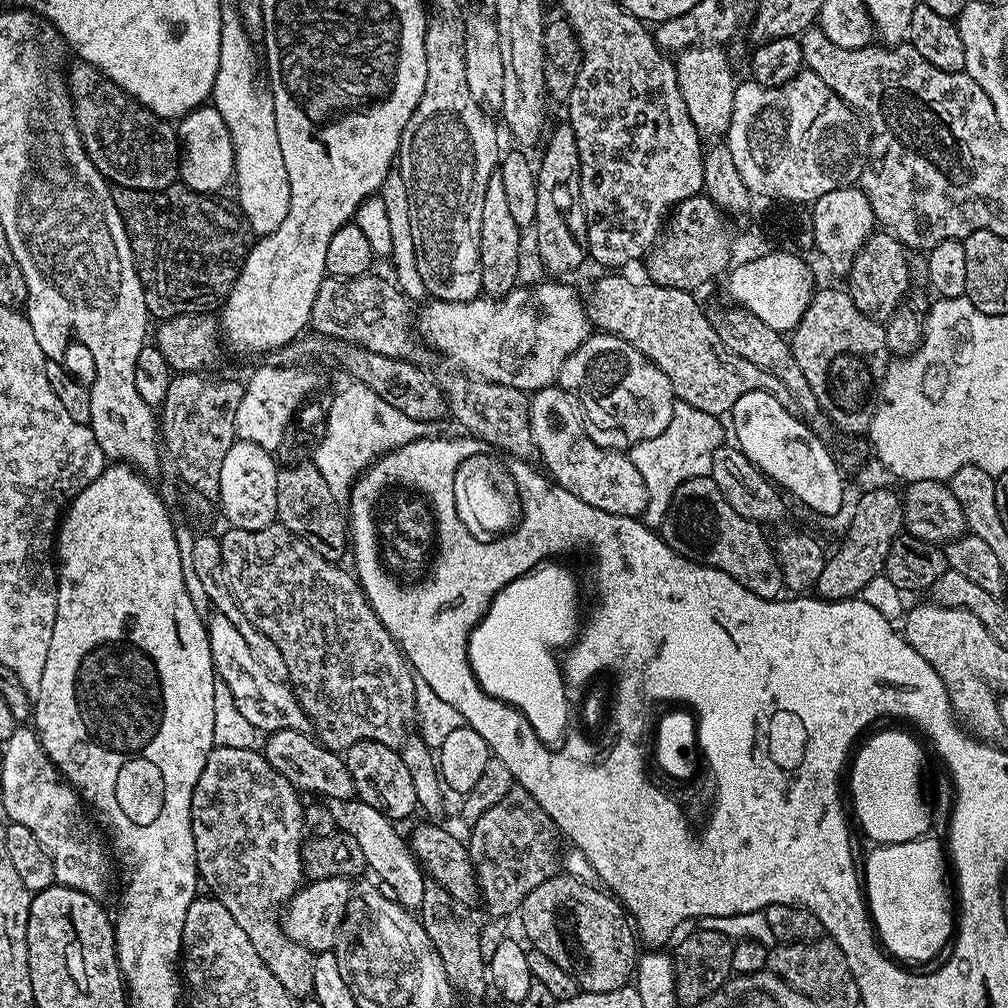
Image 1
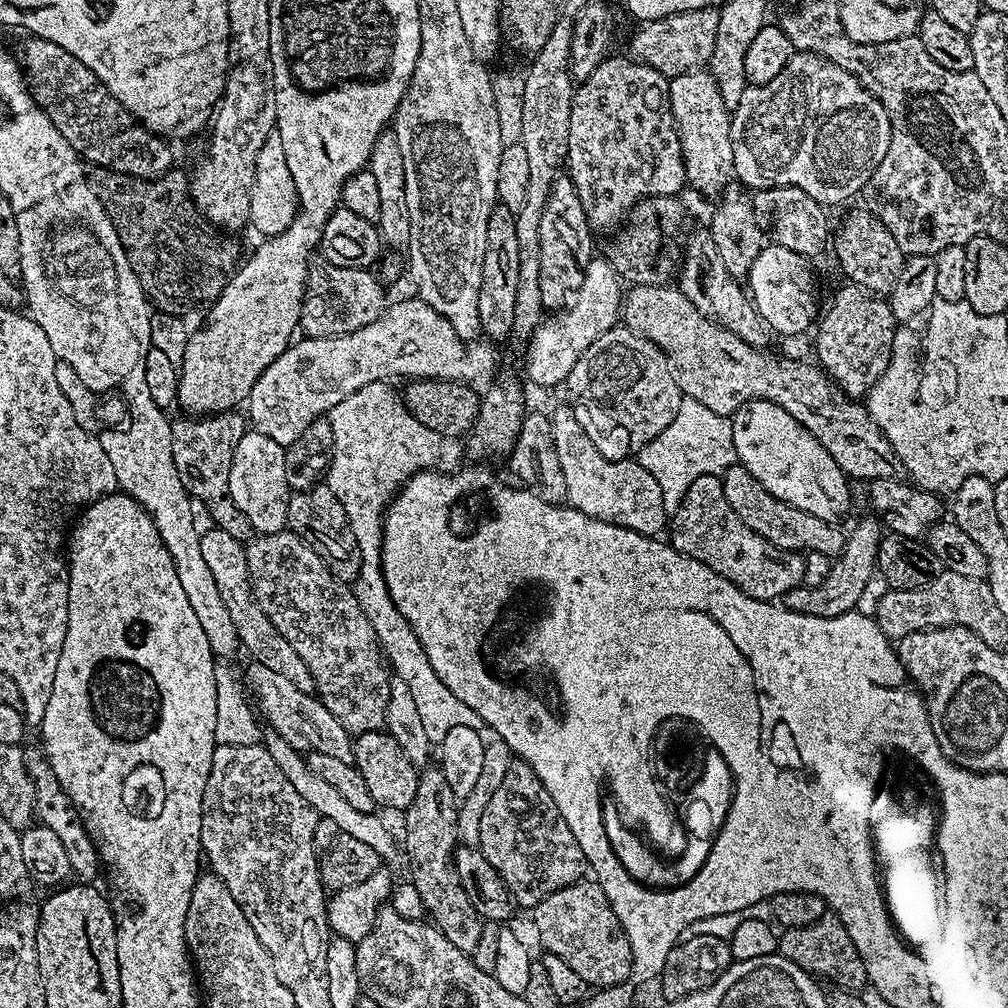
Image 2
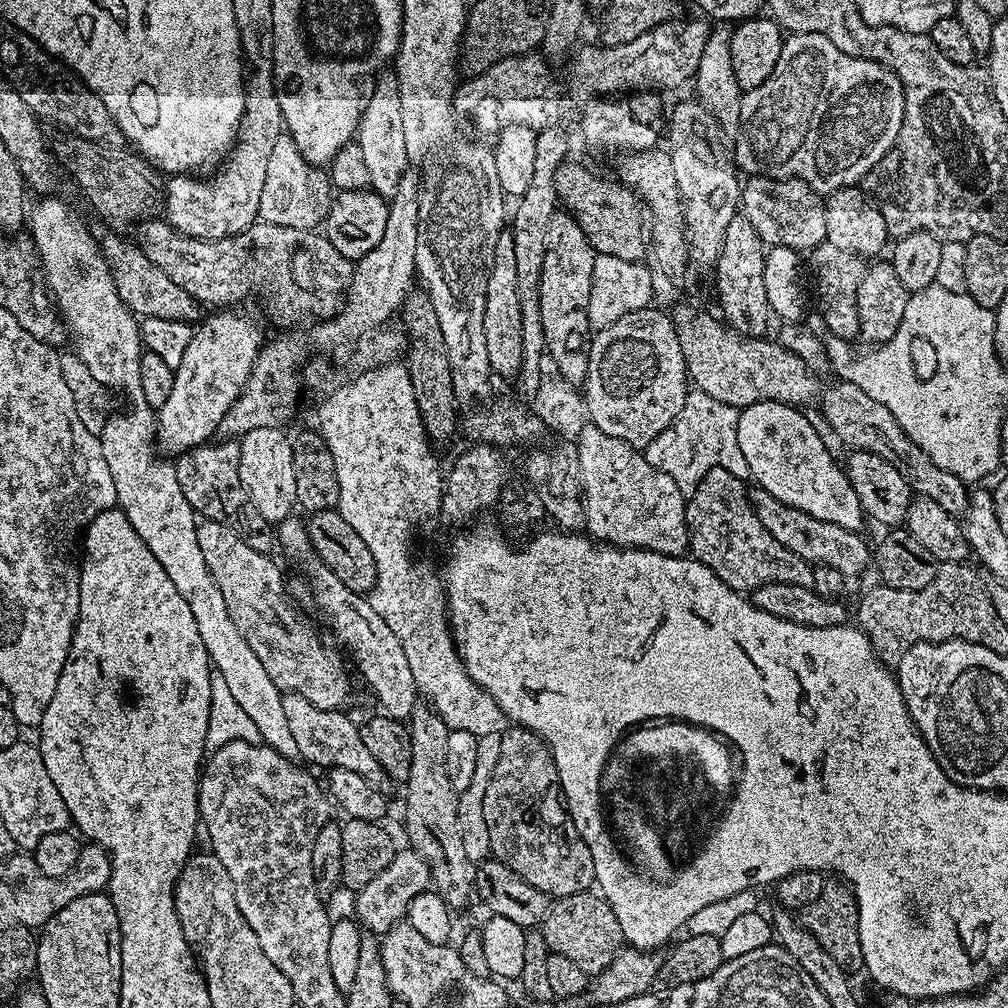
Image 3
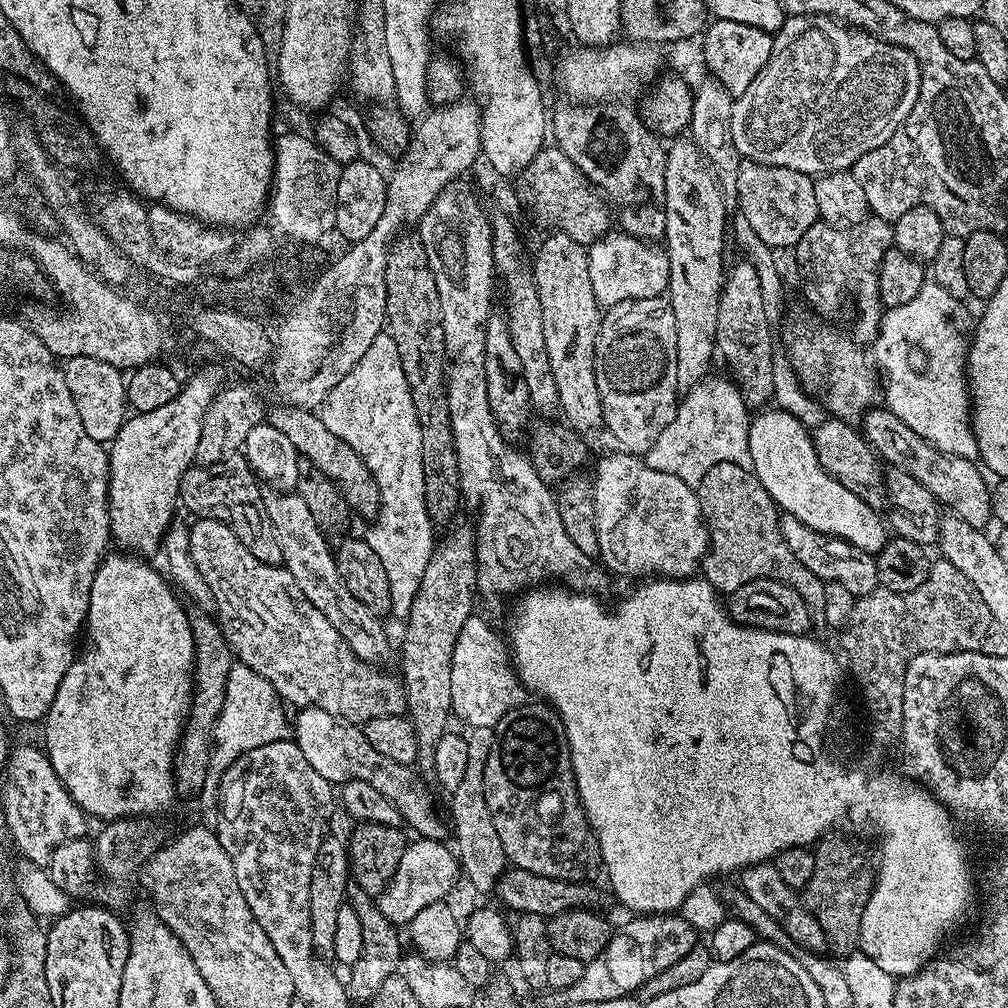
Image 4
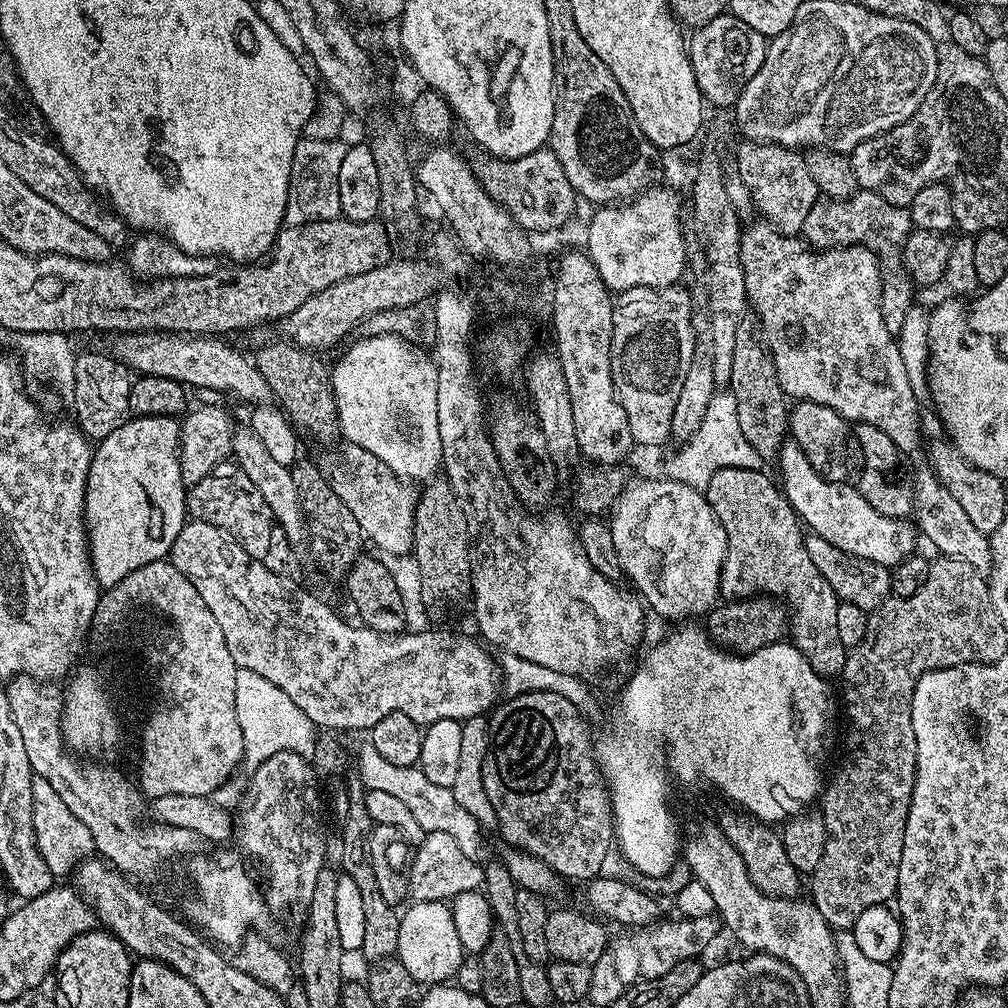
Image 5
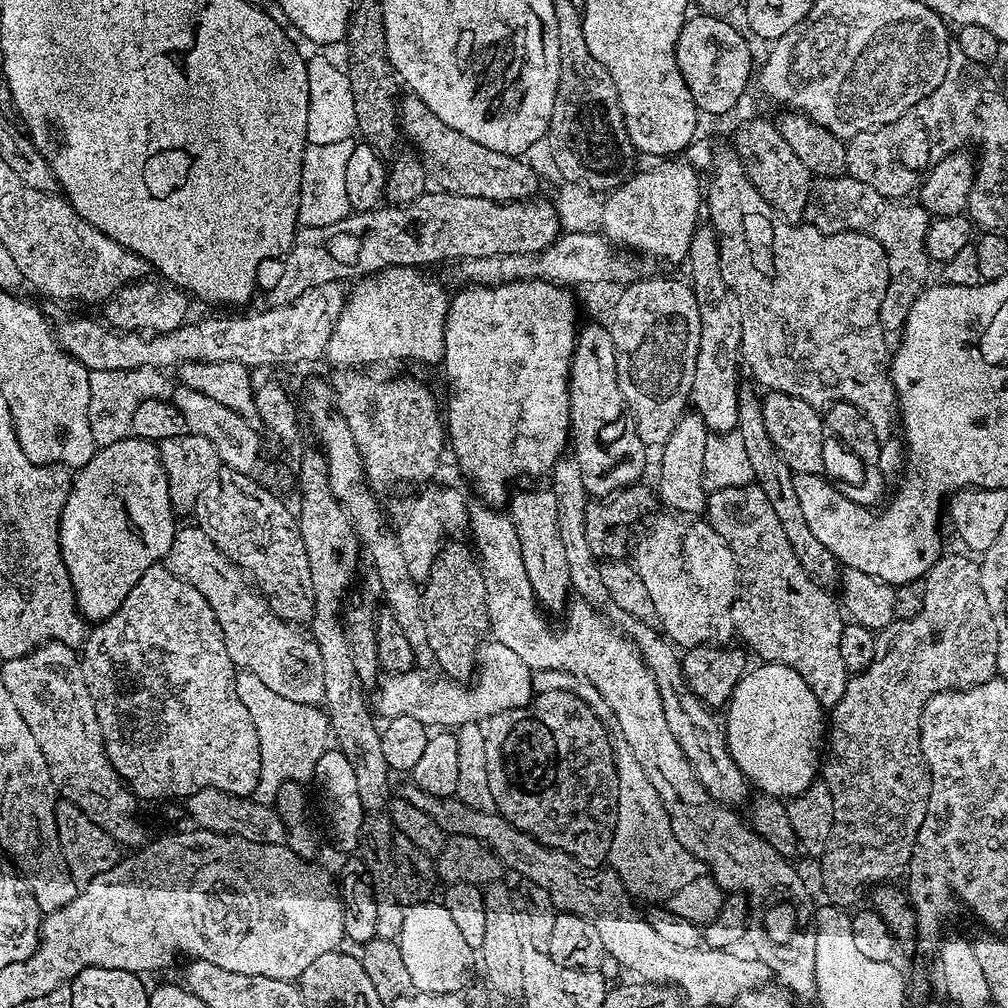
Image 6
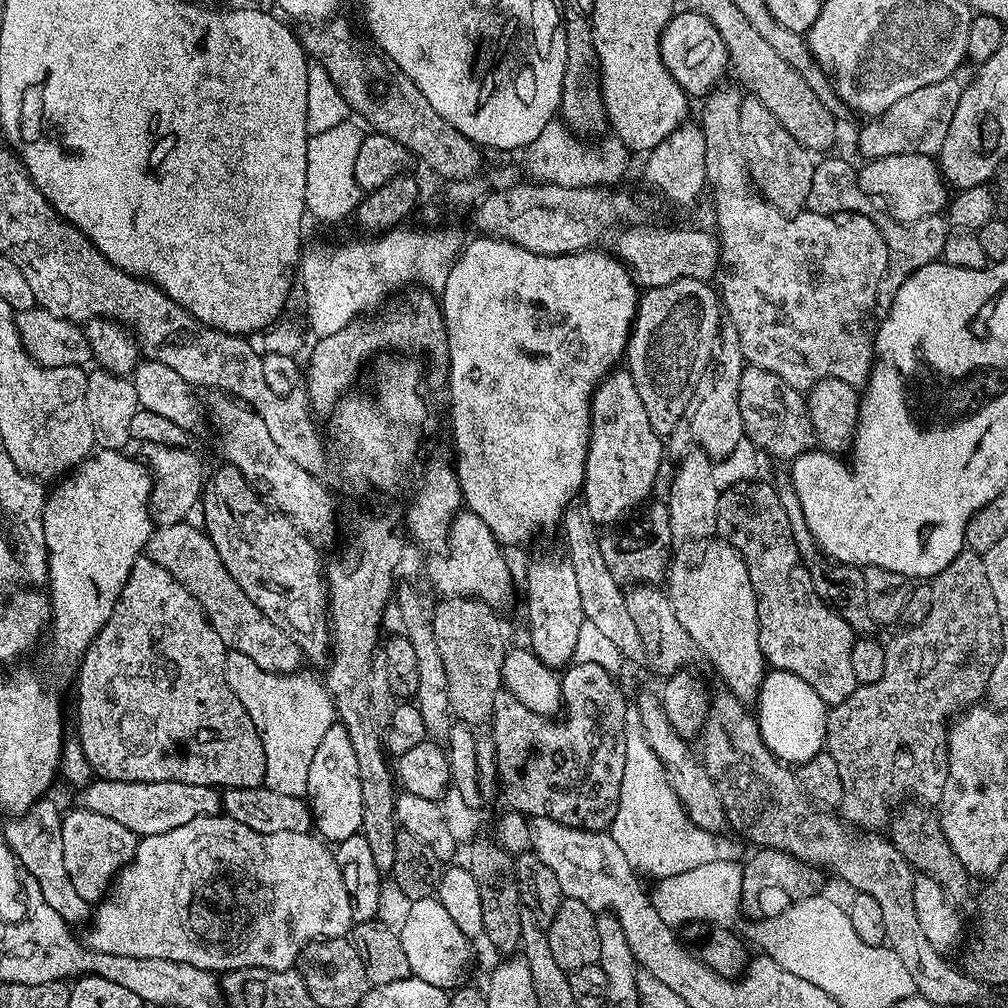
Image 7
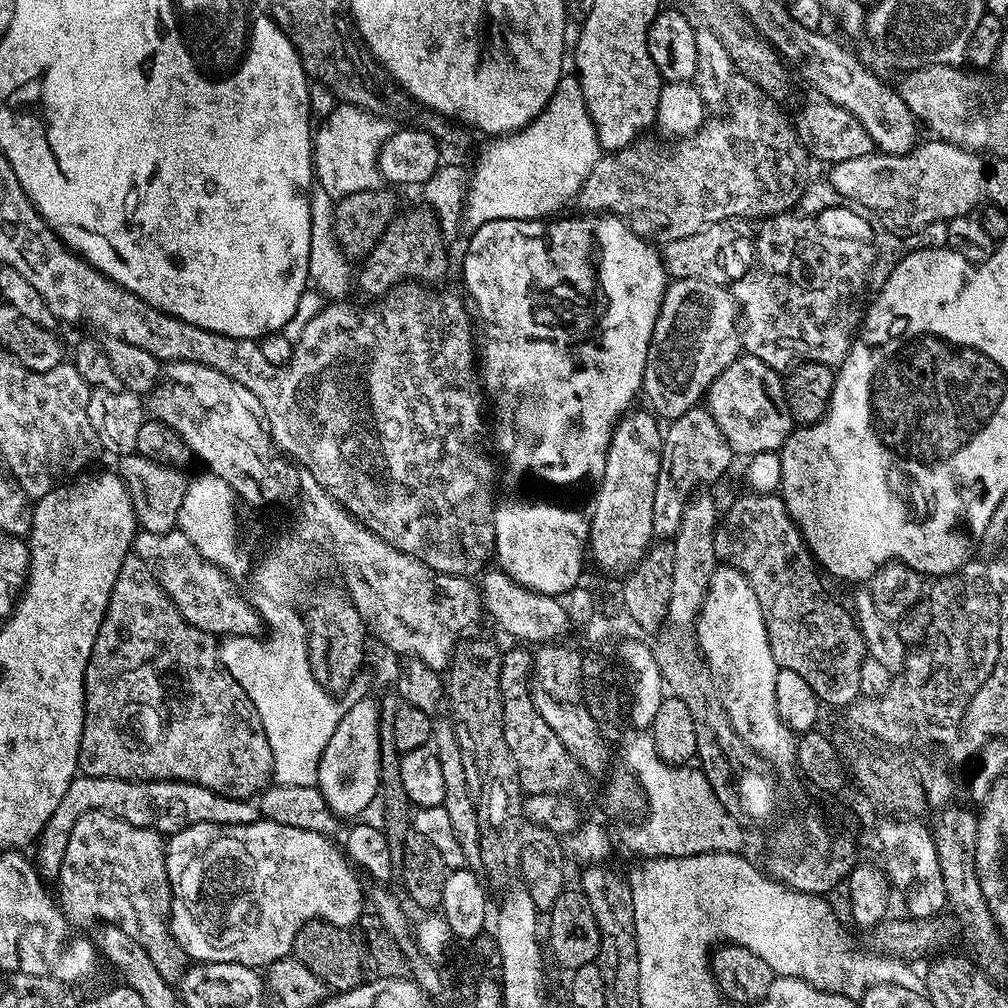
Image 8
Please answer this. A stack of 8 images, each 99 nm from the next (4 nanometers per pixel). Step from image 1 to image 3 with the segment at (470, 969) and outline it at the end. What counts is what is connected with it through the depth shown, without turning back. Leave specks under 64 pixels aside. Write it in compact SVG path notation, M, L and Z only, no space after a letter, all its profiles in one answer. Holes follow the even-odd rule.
M418 702L413 706L412 715L406 720L410 734L410 774L404 788L404 828L408 831L411 851L417 852L428 862L428 875L434 891L441 896L452 910L464 908L468 895L474 892L474 880L470 875L470 865L466 850L462 850L462 838L458 835L458 793L446 774L446 738L449 729L443 718L427 703Z

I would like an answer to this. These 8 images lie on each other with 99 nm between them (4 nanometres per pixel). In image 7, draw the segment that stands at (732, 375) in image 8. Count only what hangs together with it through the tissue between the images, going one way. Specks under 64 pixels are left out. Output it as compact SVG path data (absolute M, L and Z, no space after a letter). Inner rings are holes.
M745 367L742 382L738 382L738 410L742 412L742 426L747 440L761 453L769 452L780 460L791 462L814 444L814 433L805 393L770 374L770 370Z

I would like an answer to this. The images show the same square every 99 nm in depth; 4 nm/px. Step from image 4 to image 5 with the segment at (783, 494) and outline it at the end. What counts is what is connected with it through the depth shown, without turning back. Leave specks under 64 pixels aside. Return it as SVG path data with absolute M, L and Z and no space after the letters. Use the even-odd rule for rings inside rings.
M790 438L780 445L779 464L778 483L784 499L790 502L801 521L807 527L808 524L812 527L809 529L815 535L826 538L826 542L838 546L838 550L846 550L858 558L889 566L902 563L917 551L918 532L908 520L895 520L878 514L878 510L874 510L874 506L862 498L859 487L852 485L851 488L851 483L835 484L822 478L814 466L810 466L810 458L806 458L806 454L802 454L800 447Z

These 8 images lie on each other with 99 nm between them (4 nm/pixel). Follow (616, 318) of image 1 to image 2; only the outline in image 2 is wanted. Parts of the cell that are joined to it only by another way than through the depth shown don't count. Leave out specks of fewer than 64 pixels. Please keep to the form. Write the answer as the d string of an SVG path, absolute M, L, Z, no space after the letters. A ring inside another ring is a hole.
M668 284L631 285L621 301L621 317L625 327L646 337L664 351L668 365L672 367L674 382L680 387L681 393L687 399L702 402L702 406L714 410L714 414L731 417L733 412L751 400L774 402L782 406L790 418L806 426L806 430L810 430L810 434L814 434L814 438L826 446L826 454L830 454L844 475L853 481L867 482L873 479L881 471L880 463L884 456L892 456L890 442L880 433L867 407L859 399L847 396L819 363L807 364L804 360L791 360L788 356L771 356L771 351L742 342L742 338L730 334L730 330L706 319L696 309L694 302L690 302L690 298L680 292L679 287Z

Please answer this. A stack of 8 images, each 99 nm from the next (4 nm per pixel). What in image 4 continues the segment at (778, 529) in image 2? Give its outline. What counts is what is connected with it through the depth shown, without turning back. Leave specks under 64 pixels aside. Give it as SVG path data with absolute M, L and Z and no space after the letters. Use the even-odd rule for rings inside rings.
M787 514L780 517L780 533L782 538L786 538L786 546L790 546L790 554L794 554L794 558L798 558L798 562L802 562L802 566L806 566L810 574L814 574L825 584L838 582L839 585L846 586L846 590L850 590L850 594L858 598L869 596L875 588L880 587L878 566L873 553L858 550L858 546L837 536L822 534L806 526L806 522L798 522L798 518Z

